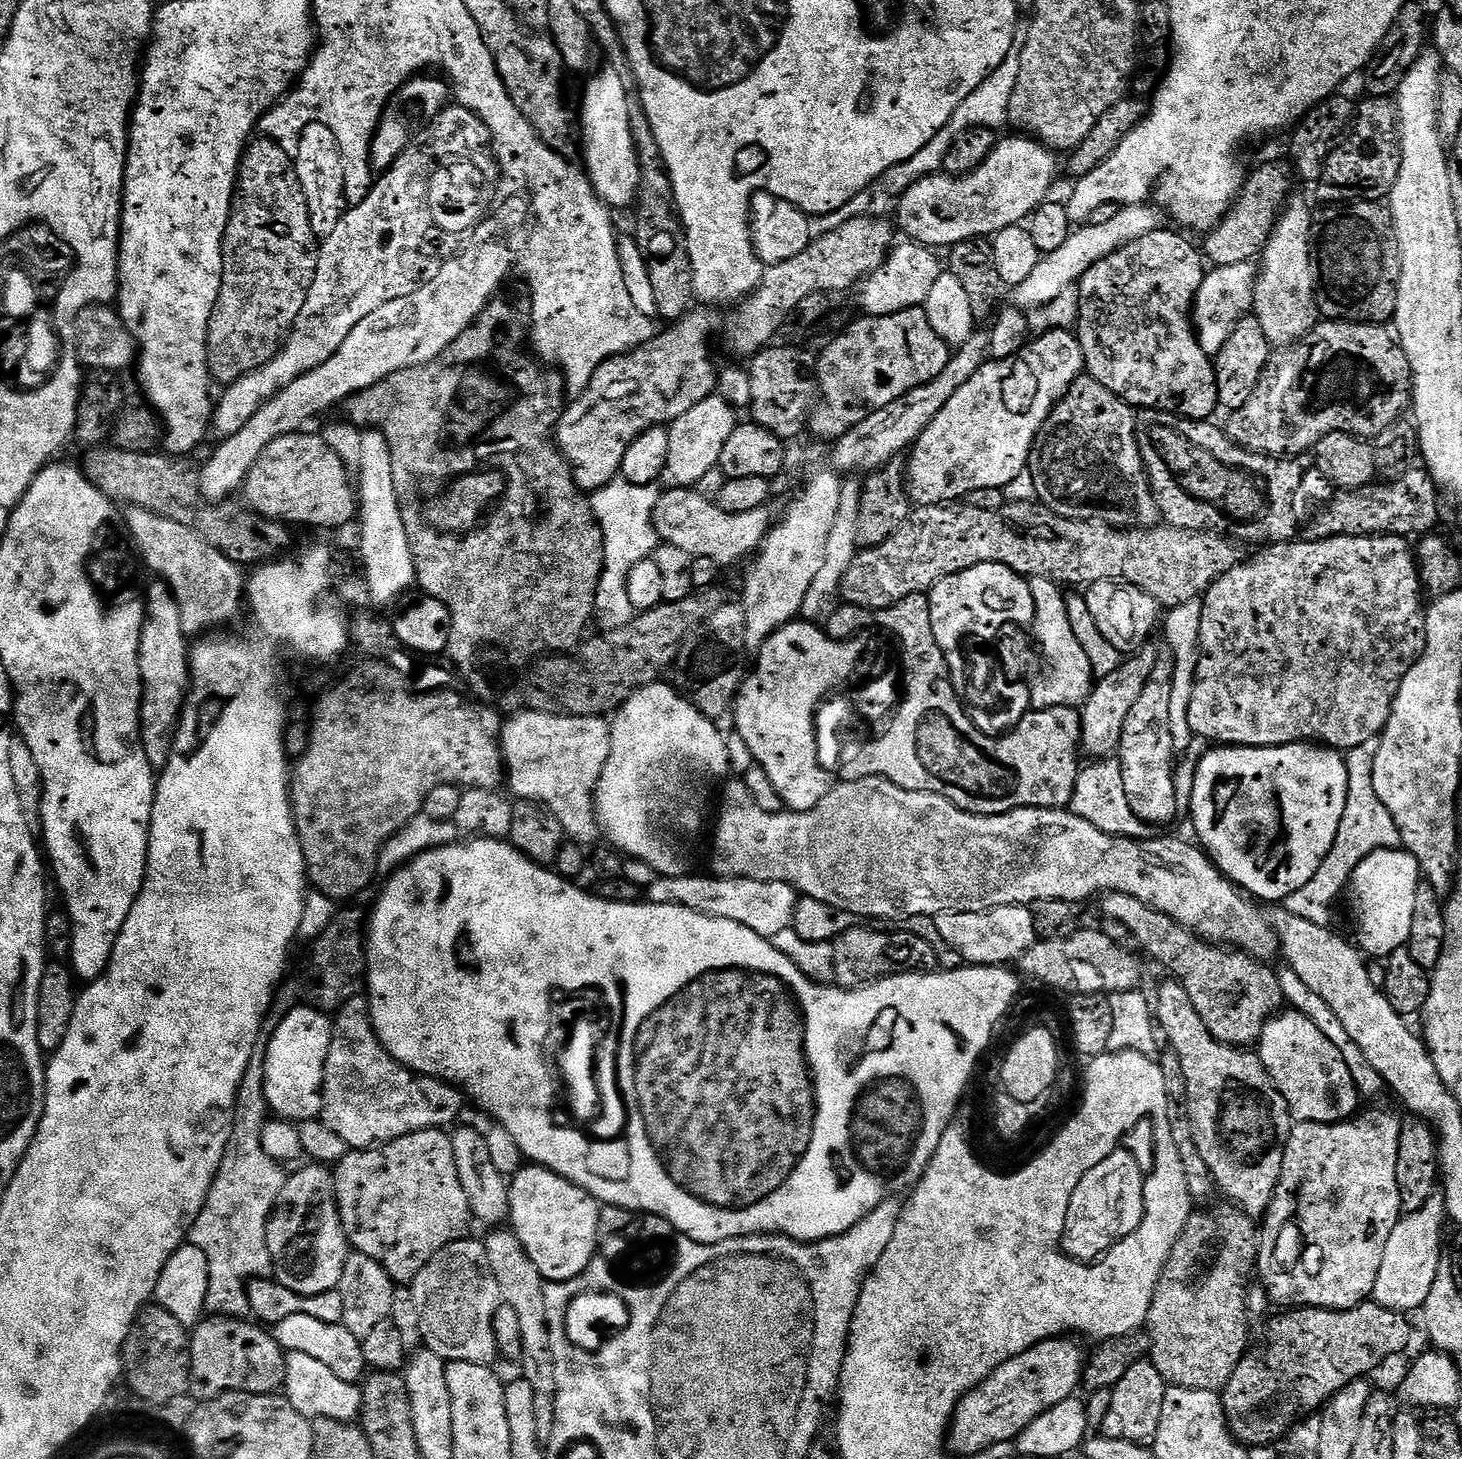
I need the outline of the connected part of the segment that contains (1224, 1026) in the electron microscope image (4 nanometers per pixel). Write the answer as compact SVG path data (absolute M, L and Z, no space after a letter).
M1125 892L1103 893L1098 903L1104 920L1125 924L1130 934L1134 934L1139 951L1176 975L1173 976L1175 983L1181 984L1186 994L1190 994L1198 1018L1206 1022L1206 1030L1210 1030L1218 1042L1255 1045L1265 1024L1285 1007L1279 975L1248 953L1209 944L1166 914L1146 906L1146 902L1138 902L1138 898Z

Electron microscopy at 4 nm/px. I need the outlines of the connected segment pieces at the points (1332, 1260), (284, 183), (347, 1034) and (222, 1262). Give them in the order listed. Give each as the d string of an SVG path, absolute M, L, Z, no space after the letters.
M1376 1108L1373 1112L1367 1112L1367 1110L1361 1111L1359 1114L1352 1117L1350 1120L1341 1120L1338 1124L1306 1124L1303 1122L1297 1123L1292 1129L1290 1138L1286 1142L1284 1147L1284 1157L1282 1158L1282 1174L1280 1175L1280 1181L1276 1187L1276 1192L1272 1196L1272 1201L1268 1207L1268 1211L1264 1213L1262 1217L1262 1227L1258 1232L1258 1276L1260 1276L1264 1281L1262 1281L1263 1287L1267 1289L1269 1293L1275 1294L1280 1288L1280 1271L1288 1272L1288 1276L1292 1279L1292 1288L1296 1291L1296 1296L1300 1299L1299 1303L1301 1305L1310 1308L1328 1308L1332 1312L1345 1312L1351 1308L1356 1308L1359 1304L1365 1303L1371 1297L1372 1291L1374 1290L1374 1282L1378 1282L1378 1270L1382 1270L1382 1254L1386 1254L1386 1242L1390 1239L1390 1234L1394 1234L1394 1226L1398 1226L1400 1217L1402 1215L1402 1209L1400 1206L1400 1195L1398 1194L1398 1138L1400 1137L1400 1125L1401 1121L1396 1120L1396 1116L1392 1112L1383 1112L1382 1109Z
M267 138L253 139L244 150L244 157L240 160L240 171L236 174L236 187L232 193L232 207L228 214L228 225L224 231L224 241L222 242L222 282L218 290L218 302L210 314L210 322L208 323L208 375L215 383L217 380L220 386L233 384L236 380L241 380L246 374L258 372L263 364L270 362L278 355L280 349L284 347L284 341L288 339L292 332L294 322L306 302L306 294L314 282L317 249L318 238L310 226L308 203L302 194L302 186L298 182L293 157L284 152L282 146L278 146L274 140Z
M361 994L350 998L340 1008L339 1012L335 1013L332 1020L332 1041L330 1042L330 1054L326 1054L326 1070L324 1071L324 1097L322 1098L322 1110L319 1114L319 1119L323 1120L326 1126L330 1126L330 1130L334 1130L334 1134L338 1134L338 1138L342 1138L342 1142L348 1144L349 1149L359 1150L361 1148L375 1148L378 1144L388 1144L392 1140L402 1138L406 1134L414 1134L418 1130L430 1130L431 1128L447 1129L448 1124L455 1125L459 1118L459 1112L466 1105L466 1097L460 1089L447 1084L445 1080L436 1080L432 1076L422 1076L418 1072L412 1071L410 1068L405 1068L403 1064L392 1057L384 1049L384 1043L378 1038L378 1034L372 1025L372 1007L368 1004L367 995Z
M260 1031L254 1044L242 1083L235 1098L234 1118L230 1139L226 1151L219 1163L218 1174L211 1184L202 1213L195 1219L194 1226L188 1232L187 1241L202 1251L207 1258L210 1270L210 1283L207 1286L204 1309L209 1315L228 1316L236 1319L249 1319L252 1316L247 1284L253 1279L271 1279L275 1272L269 1254L268 1219L276 1207L276 1202L285 1188L287 1171L275 1160L270 1159L262 1149L261 1130L268 1118L268 1107L265 1102L265 1066L266 1050L269 1048L271 1034Z

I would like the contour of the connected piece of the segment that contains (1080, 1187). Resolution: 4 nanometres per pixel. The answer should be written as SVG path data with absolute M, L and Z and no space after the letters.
M1125 1148L1111 1152L1075 1186L1067 1208L1061 1251L1080 1263L1093 1263L1141 1225L1145 1216L1146 1172Z

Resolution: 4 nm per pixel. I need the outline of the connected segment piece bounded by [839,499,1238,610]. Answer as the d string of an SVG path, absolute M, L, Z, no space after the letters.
M1031 499L1029 500L1030 501L1016 500L1013 504L1004 502L1001 503L998 508L977 508L976 505L971 502L925 504L917 507L915 510L909 511L906 522L902 522L902 526L898 526L898 530L894 530L894 534L890 534L890 538L886 538L886 542L876 544L872 548L857 551L855 558L852 559L852 565L848 567L848 573L845 574L844 579L840 582L839 595L842 597L843 603L873 610L877 608L893 608L898 602L910 598L910 594L918 594L919 592L927 593L944 576L964 572L965 569L972 568L978 564L1001 564L1025 578L1046 578L1047 580L1055 580L1056 583L1061 586L1067 586L1067 584L1081 584L1081 586L1087 586L1094 582L1102 582L1103 580L1119 580L1125 584L1133 584L1136 588L1142 589L1148 597L1156 601L1157 605L1163 606L1165 609L1170 609L1187 600L1203 597L1204 593L1208 591L1208 587L1210 587L1223 572L1228 571L1233 564L1237 563L1238 560L1235 550L1232 549L1232 547L1234 547L1233 541L1215 532L1195 532L1194 530L1182 530L1181 528L1173 528L1171 526L1157 526L1155 528L1113 528L1103 522L1094 520L1071 520L1070 518L1062 518L1058 514L1054 514L1044 504L1033 502Z

